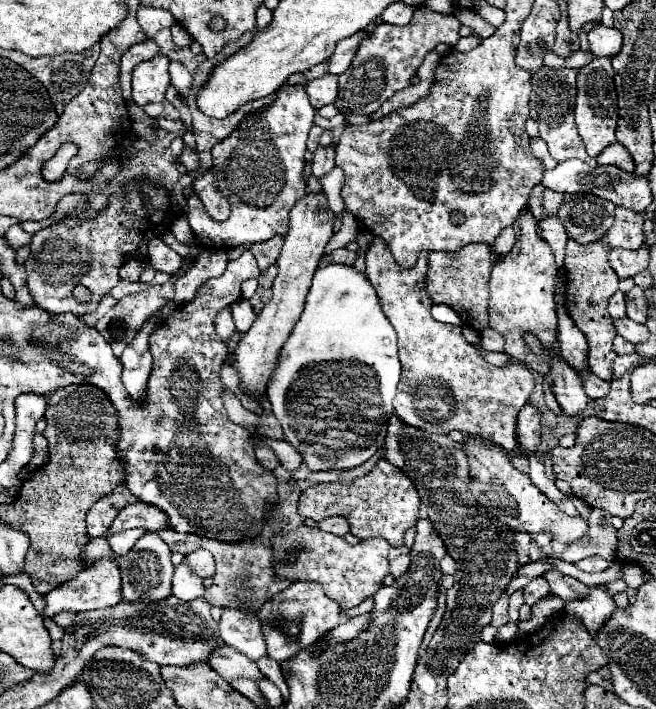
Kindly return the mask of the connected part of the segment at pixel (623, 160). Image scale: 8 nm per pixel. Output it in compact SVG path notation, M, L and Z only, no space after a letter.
M613 143L609 145L599 157L597 157L599 165L615 165L621 167L623 171L635 171L635 163L631 159L631 155L627 153L627 149L621 143Z

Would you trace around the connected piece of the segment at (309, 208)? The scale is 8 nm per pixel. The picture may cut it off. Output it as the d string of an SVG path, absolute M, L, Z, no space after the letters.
M323 191L307 193L289 211L289 233L285 237L281 255L277 259L279 275L275 277L275 283L271 287L273 299L257 315L253 327L243 335L243 339L235 351L235 367L241 373L239 389L249 397L259 397L267 389L267 383L269 383L271 373L277 363L277 355L279 355L283 343L287 341L287 337L291 335L291 329L295 327L295 323L303 311L313 273L319 267L323 249L333 235L333 221L335 221L335 215L333 215L333 211L327 203L327 195Z

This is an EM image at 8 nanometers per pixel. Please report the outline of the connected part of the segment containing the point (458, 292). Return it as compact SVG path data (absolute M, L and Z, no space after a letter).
M465 245L455 255L445 251L429 253L428 271L425 288L431 293L433 303L449 305L457 311L457 315L465 321L465 325L477 329L481 345L487 351L503 351L503 337L489 327L487 321L487 299L489 299L489 275L499 257L493 253L491 245Z

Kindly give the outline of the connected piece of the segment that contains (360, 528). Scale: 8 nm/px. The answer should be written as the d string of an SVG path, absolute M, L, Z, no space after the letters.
M381 459L373 471L357 479L357 483L321 483L303 491L298 501L298 512L313 521L341 515L349 521L349 533L355 537L381 537L389 545L397 547L403 545L405 529L413 527L419 519L419 495L405 473L401 473L389 461Z

